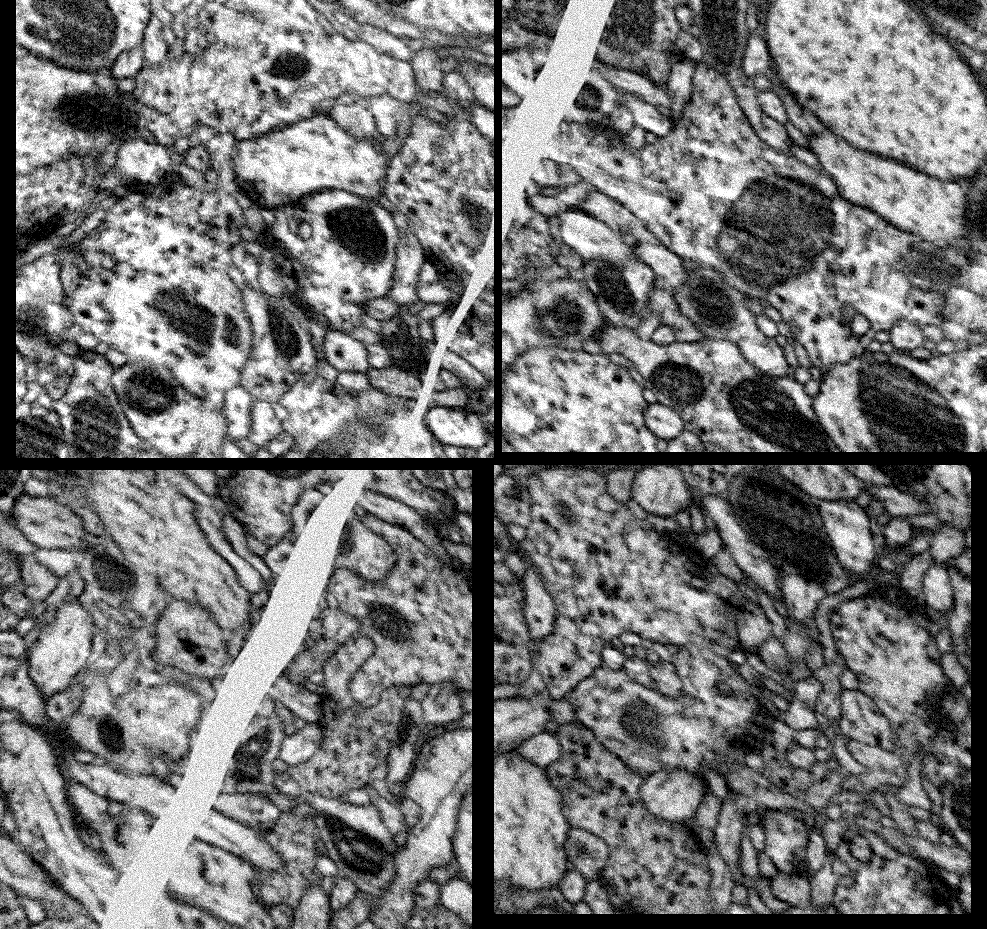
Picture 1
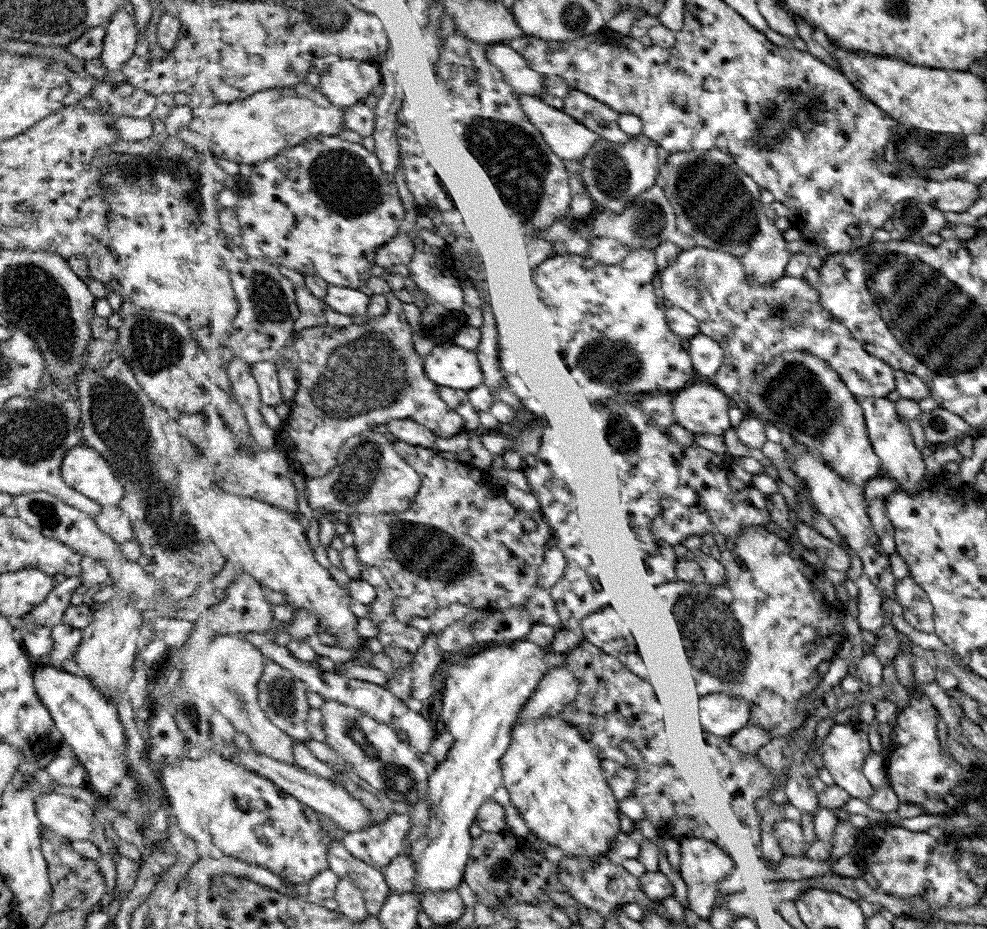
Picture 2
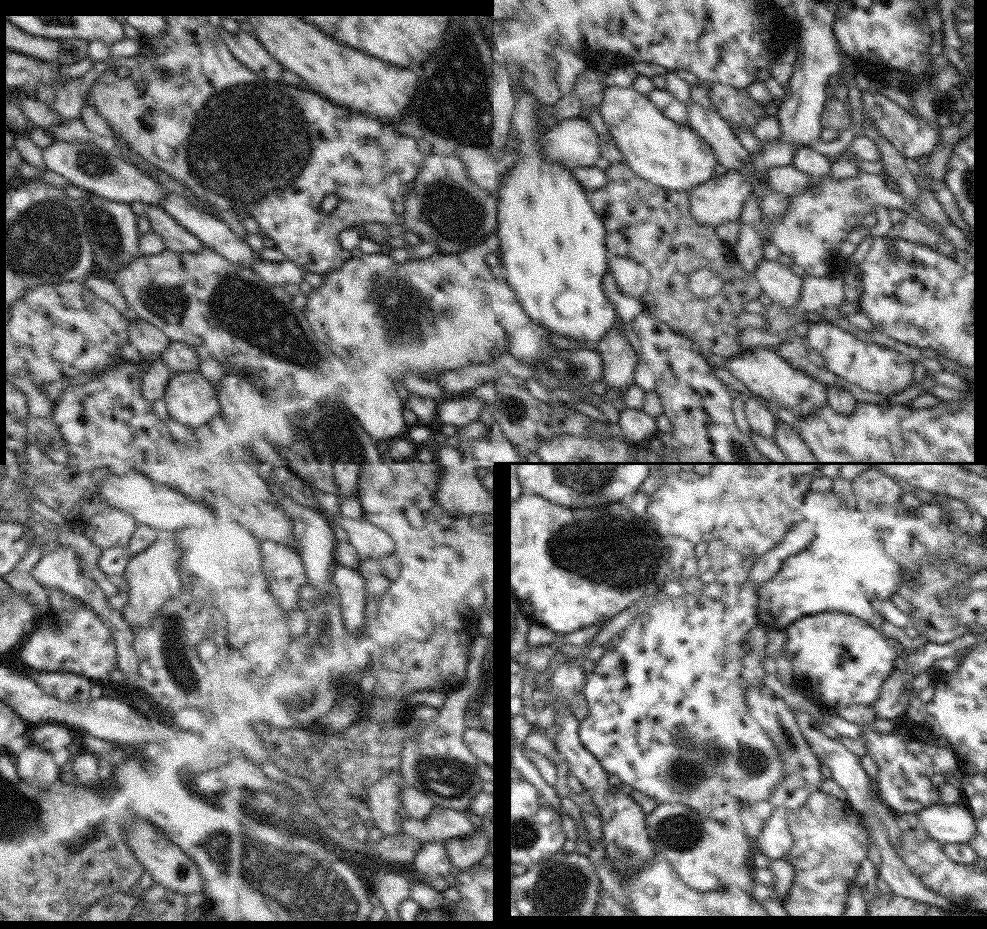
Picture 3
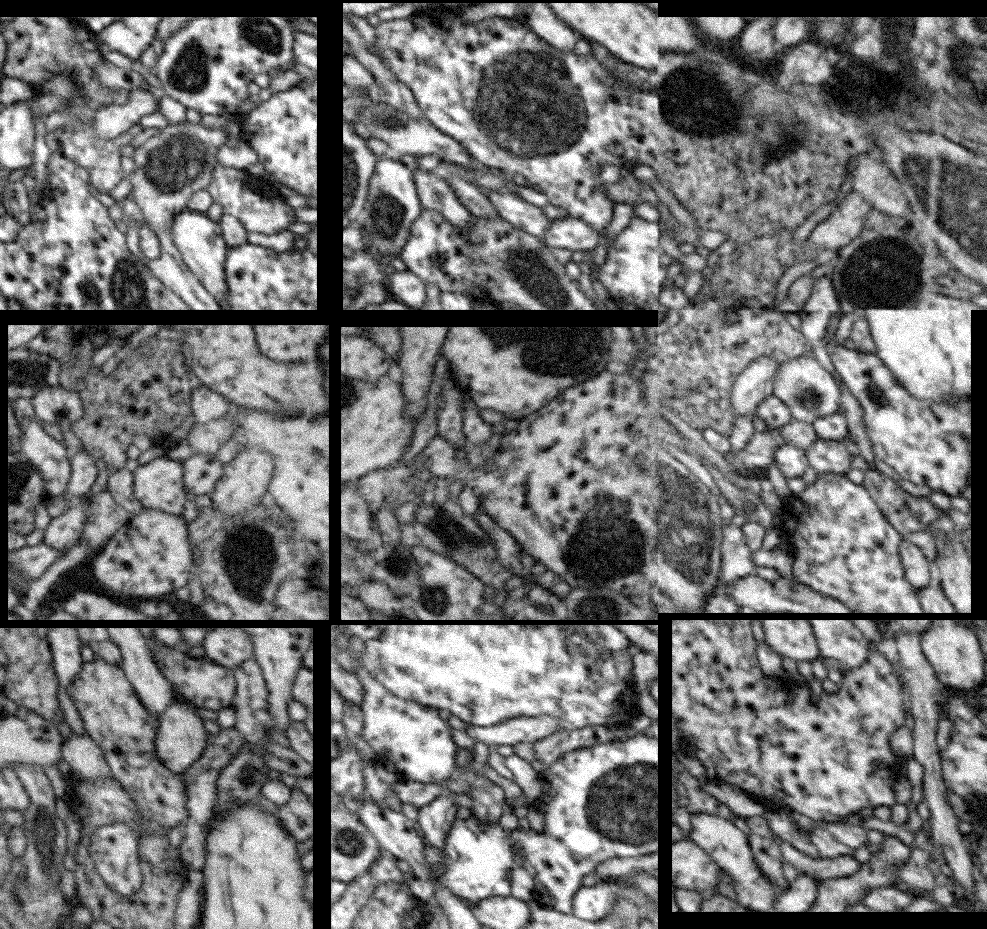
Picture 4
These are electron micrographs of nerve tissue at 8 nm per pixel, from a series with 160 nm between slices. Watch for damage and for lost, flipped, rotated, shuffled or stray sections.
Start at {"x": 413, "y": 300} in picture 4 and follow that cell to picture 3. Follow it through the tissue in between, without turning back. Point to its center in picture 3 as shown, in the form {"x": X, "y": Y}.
{"x": 151, "y": 342}

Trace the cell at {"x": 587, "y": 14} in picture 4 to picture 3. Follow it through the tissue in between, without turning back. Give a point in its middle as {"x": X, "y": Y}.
{"x": 346, "y": 77}

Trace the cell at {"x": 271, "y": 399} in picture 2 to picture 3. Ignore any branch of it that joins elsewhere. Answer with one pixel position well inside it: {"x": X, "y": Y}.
{"x": 777, "y": 839}

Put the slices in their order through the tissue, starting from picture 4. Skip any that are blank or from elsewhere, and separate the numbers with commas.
4, 3, 1, 2

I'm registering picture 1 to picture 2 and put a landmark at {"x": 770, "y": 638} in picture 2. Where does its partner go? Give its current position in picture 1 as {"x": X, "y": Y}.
{"x": 711, "y": 735}

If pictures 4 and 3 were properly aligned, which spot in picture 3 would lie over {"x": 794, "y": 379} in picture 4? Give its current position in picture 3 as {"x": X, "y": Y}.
{"x": 435, "y": 761}

